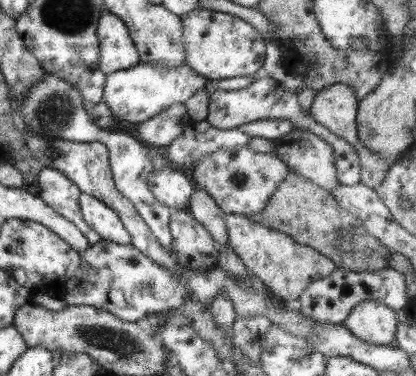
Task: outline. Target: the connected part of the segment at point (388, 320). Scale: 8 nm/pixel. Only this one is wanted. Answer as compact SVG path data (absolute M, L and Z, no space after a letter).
M366 300L350 311L342 325L361 341L390 346L396 338L396 311L381 302Z

